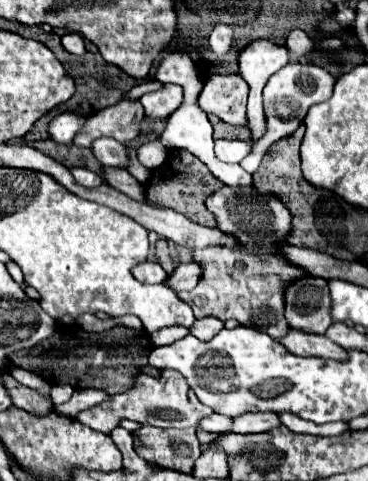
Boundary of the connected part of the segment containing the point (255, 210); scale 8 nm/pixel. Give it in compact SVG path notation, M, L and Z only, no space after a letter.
M221 187L207 197L207 209L215 215L217 227L223 233L235 235L235 239L245 247L243 251L229 251L225 247L205 247L193 251L193 261L203 267L197 287L191 293L179 293L195 313L197 319L217 317L221 321L237 319L243 327L253 327L281 339L291 329L285 319L283 289L295 279L309 277L309 271L289 263L277 247L287 243L287 233L291 233L291 211L273 193L259 193L255 187Z

